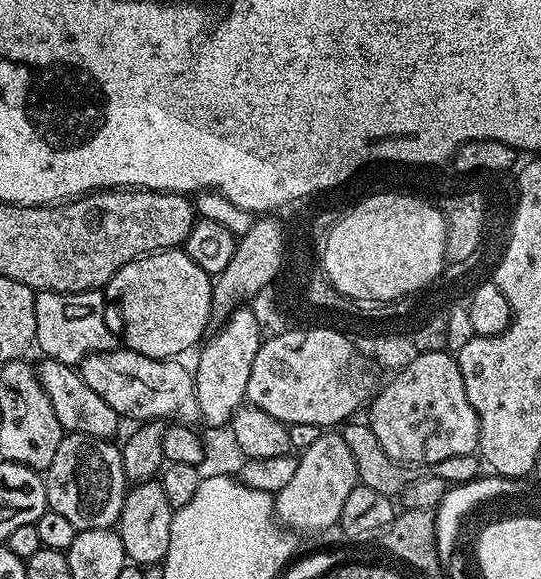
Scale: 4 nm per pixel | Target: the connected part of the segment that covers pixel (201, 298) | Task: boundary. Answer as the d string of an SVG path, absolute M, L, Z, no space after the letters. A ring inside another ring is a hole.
M166 250L163 252L151 252L147 256L141 256L137 260L127 262L127 266L123 266L110 278L108 291L113 291L117 295L117 304L121 307L121 324L125 327L125 336L123 332L124 347L130 348L133 352L143 354L147 358L159 358L160 360L167 360L170 358L180 357L180 352L185 352L188 348L196 349L202 343L203 337L206 335L205 327L211 324L211 317L213 315L213 280L209 273L204 272L199 266L195 266L195 262L191 262L189 255L184 250Z

